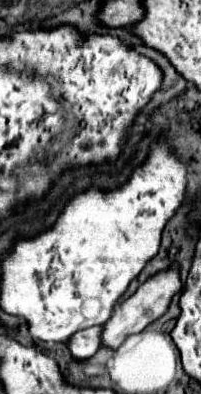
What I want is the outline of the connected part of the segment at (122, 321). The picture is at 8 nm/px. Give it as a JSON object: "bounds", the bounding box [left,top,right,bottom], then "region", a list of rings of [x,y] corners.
{"bounds":[102,269,182,349],"region":[[[166,269],[162,273],[156,273],[154,277],[150,277],[144,285],[138,287],[138,291],[128,297],[126,301],[122,301],[120,305],[114,307],[114,313],[110,317],[110,321],[106,321],[106,325],[102,325],[102,347],[108,347],[108,349],[118,349],[118,345],[122,345],[122,341],[128,337],[128,335],[134,335],[134,333],[140,333],[146,325],[150,325],[152,321],[156,321],[162,313],[166,313],[168,305],[170,305],[170,299],[182,289],[182,283],[180,283],[180,277],[178,277],[178,269]]]}

